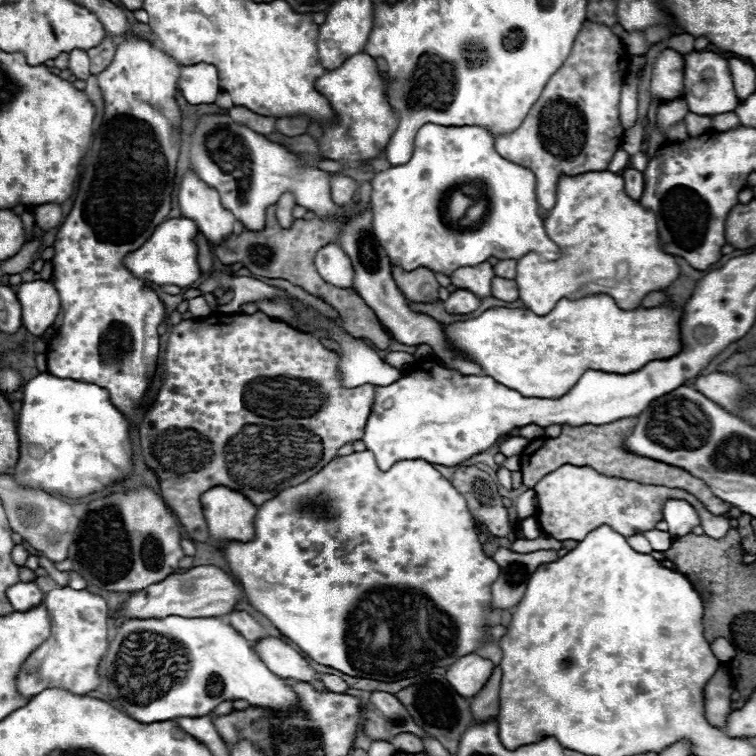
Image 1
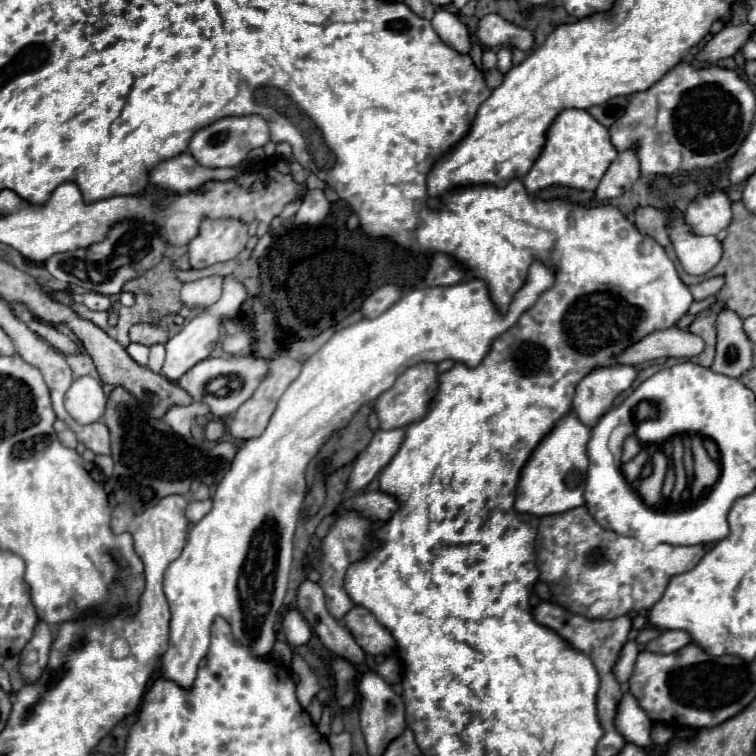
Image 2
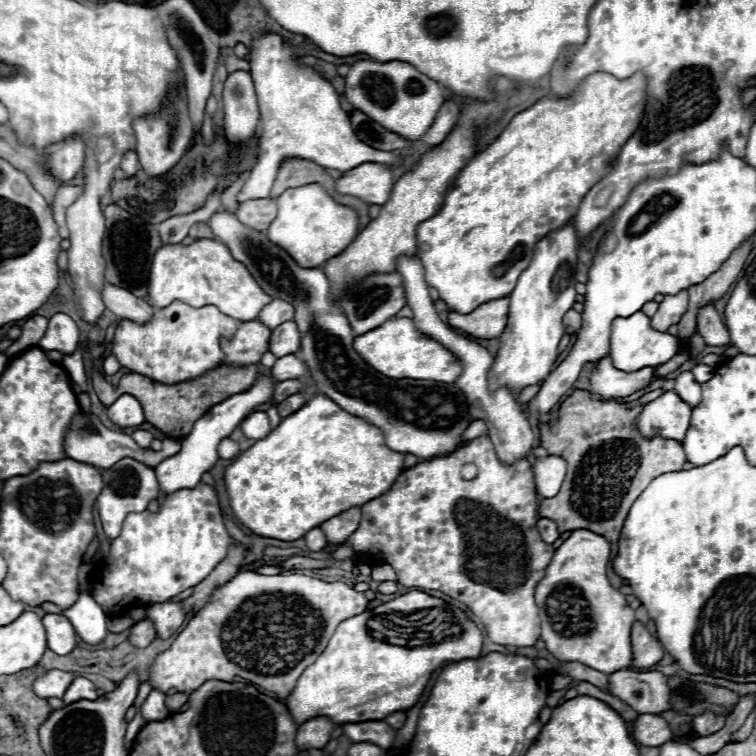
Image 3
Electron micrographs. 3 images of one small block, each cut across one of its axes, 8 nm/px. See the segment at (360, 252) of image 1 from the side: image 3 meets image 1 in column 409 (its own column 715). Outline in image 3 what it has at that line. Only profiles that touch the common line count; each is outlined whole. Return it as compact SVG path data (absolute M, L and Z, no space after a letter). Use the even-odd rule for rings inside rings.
M710 302L698 310L696 324L698 324L698 334L704 338L704 342L708 346L724 346L730 342L728 330L722 322L722 316L714 308L714 302Z

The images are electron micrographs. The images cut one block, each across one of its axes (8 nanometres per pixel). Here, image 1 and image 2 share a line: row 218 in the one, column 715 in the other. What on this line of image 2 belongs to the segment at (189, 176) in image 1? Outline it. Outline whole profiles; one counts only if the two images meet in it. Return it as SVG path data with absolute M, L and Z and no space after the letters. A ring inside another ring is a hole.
M722 190L712 194L698 194L684 212L686 226L690 232L698 236L718 234L720 230L728 228L732 220L732 202Z

